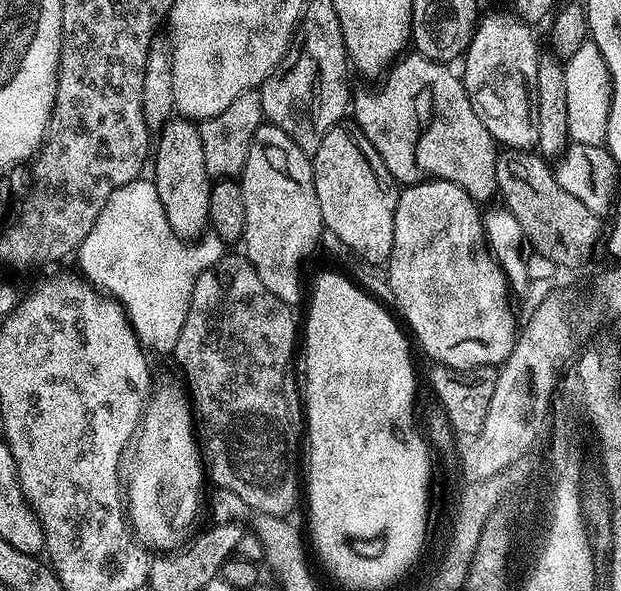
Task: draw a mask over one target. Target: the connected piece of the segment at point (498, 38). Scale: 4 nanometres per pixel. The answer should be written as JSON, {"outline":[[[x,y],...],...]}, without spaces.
{"outline":[[[515,16],[481,17],[462,58],[462,81],[478,120],[486,124],[490,136],[501,147],[509,150],[532,150],[538,140],[535,96],[538,49],[532,30],[529,23]]]}

